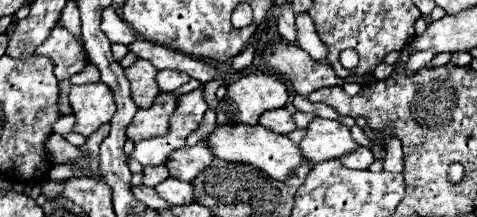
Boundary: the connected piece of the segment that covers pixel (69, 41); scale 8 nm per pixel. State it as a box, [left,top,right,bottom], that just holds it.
[35,22,89,80]

